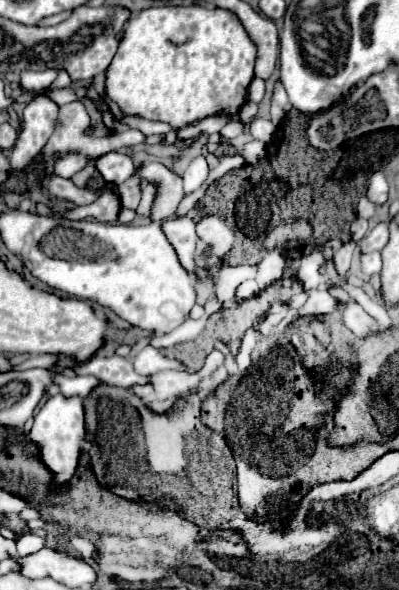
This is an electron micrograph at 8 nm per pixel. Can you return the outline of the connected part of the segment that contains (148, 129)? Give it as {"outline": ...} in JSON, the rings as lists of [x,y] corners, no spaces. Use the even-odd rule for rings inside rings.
{"outline":[[[126,116],[122,120],[122,123],[128,125],[132,129],[138,129],[145,136],[151,136],[155,134],[166,135],[172,130],[172,127],[167,123],[149,121],[144,118],[136,118],[133,116]]]}

